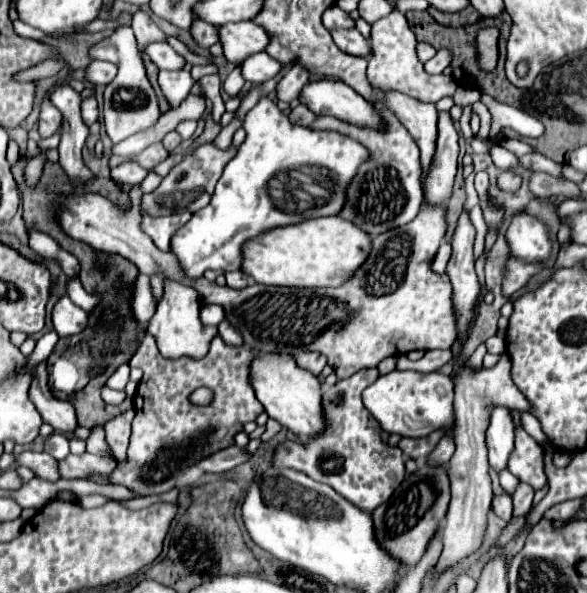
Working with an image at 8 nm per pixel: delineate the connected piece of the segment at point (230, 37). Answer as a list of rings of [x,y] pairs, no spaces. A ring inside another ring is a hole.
[[[254,21],[226,23],[220,27],[220,43],[228,61],[242,63],[246,55],[264,51],[270,43],[270,35],[266,35],[266,29],[258,27]]]

